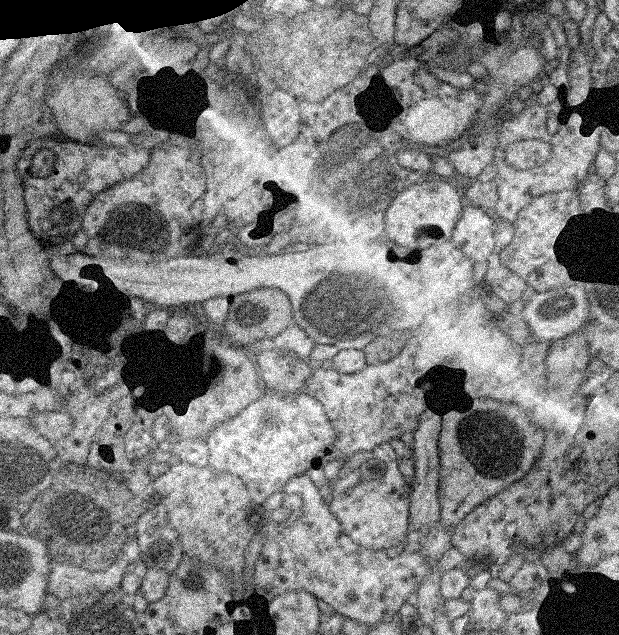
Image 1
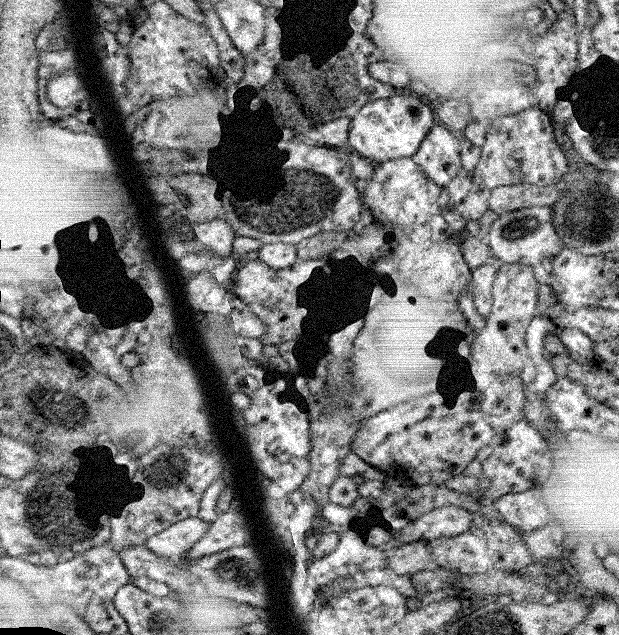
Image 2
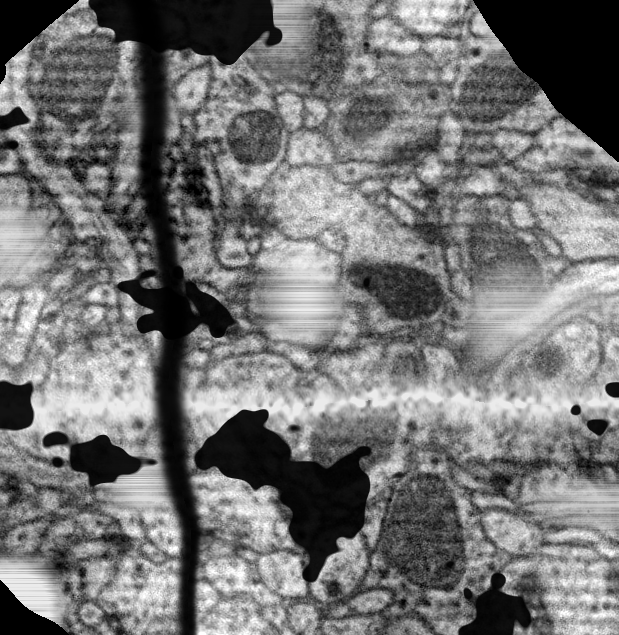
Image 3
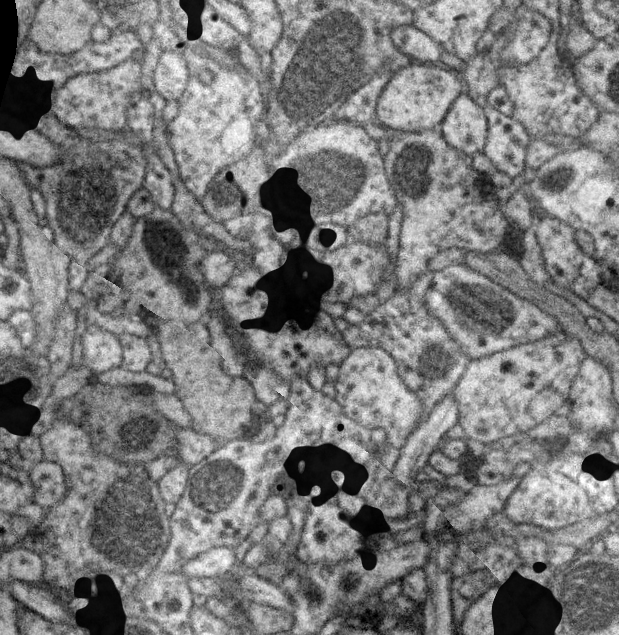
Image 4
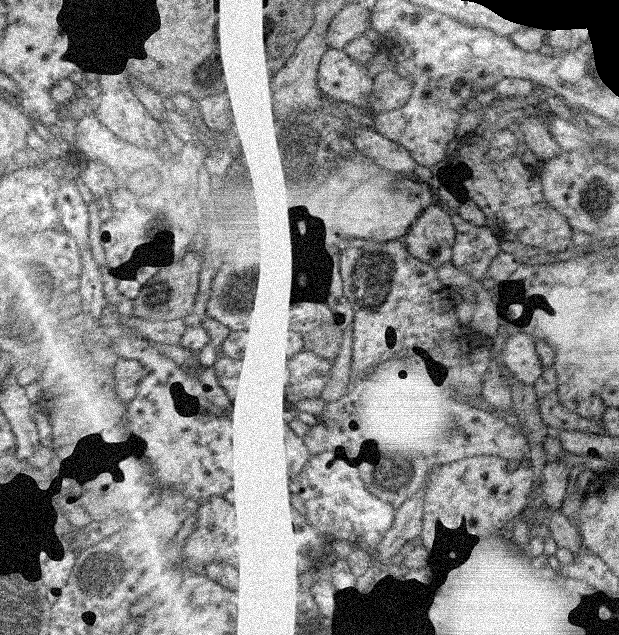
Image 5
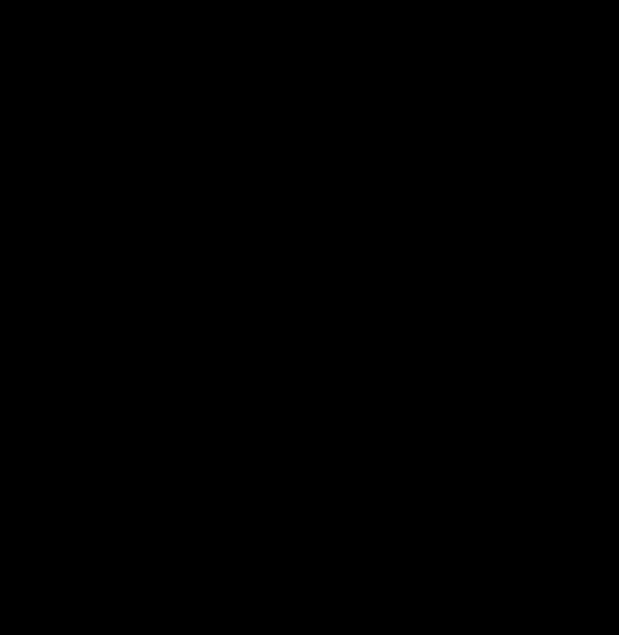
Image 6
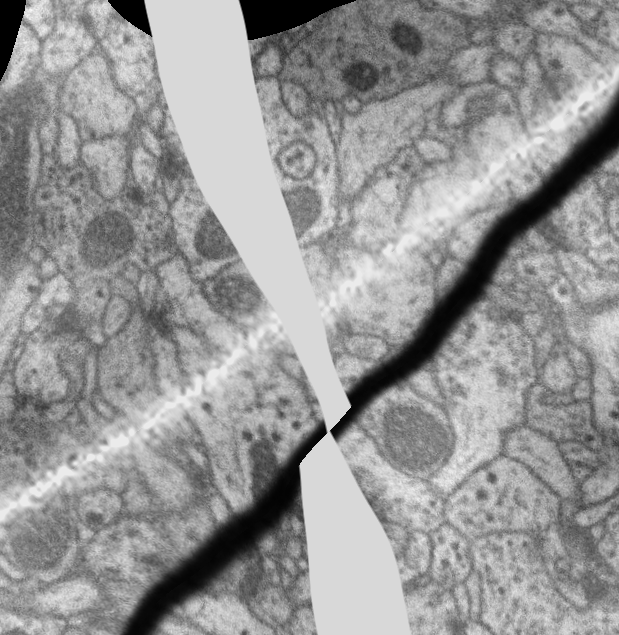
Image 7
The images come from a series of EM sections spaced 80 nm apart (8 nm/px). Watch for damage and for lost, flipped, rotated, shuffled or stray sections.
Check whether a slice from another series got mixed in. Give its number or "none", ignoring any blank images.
none

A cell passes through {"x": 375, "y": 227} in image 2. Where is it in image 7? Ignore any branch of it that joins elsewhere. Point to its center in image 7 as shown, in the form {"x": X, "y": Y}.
{"x": 351, "y": 374}

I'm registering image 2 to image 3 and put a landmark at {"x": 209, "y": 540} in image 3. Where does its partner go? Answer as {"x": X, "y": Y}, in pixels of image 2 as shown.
{"x": 457, "y": 231}

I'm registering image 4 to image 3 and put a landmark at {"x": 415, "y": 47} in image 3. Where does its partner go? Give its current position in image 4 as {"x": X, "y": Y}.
{"x": 48, "y": 463}

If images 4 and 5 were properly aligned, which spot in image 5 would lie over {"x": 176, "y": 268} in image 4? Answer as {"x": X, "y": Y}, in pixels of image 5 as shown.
{"x": 100, "y": 371}

